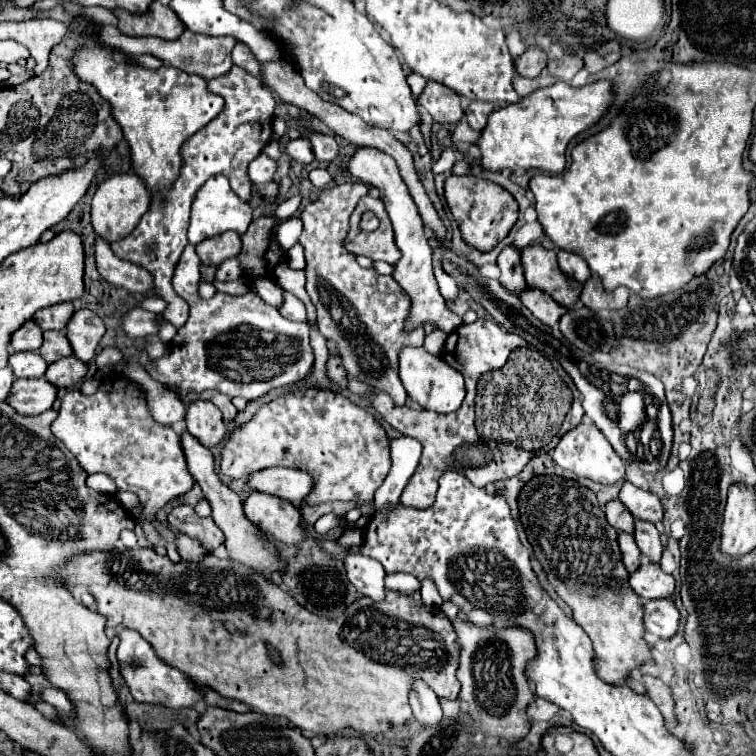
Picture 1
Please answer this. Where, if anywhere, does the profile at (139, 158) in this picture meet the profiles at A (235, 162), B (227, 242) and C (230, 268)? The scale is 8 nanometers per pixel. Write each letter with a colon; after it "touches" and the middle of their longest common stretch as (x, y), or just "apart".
A: touches (193, 134)
B: apart
C: apart

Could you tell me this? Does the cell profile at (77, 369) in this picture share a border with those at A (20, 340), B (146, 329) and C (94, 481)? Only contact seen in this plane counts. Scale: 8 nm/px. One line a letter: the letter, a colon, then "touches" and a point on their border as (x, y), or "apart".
A: apart
B: apart
C: apart

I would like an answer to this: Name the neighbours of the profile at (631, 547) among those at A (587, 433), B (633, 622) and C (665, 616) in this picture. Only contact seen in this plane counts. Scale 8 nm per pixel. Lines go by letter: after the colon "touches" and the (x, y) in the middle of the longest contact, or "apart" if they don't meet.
A: apart
B: touches (621, 554)
C: apart

